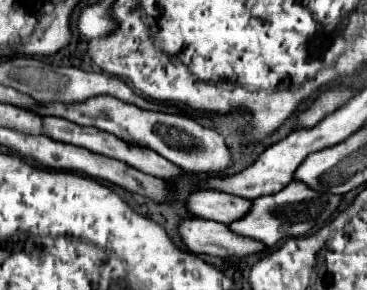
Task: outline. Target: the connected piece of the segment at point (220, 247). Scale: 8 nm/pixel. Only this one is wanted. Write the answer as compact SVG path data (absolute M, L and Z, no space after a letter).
M185 220L179 226L179 234L185 242L185 246L193 254L209 254L219 258L229 256L251 256L263 252L267 246L261 246L259 242L253 242L253 238L241 238L239 234L233 234L225 224L213 222L213 220Z

